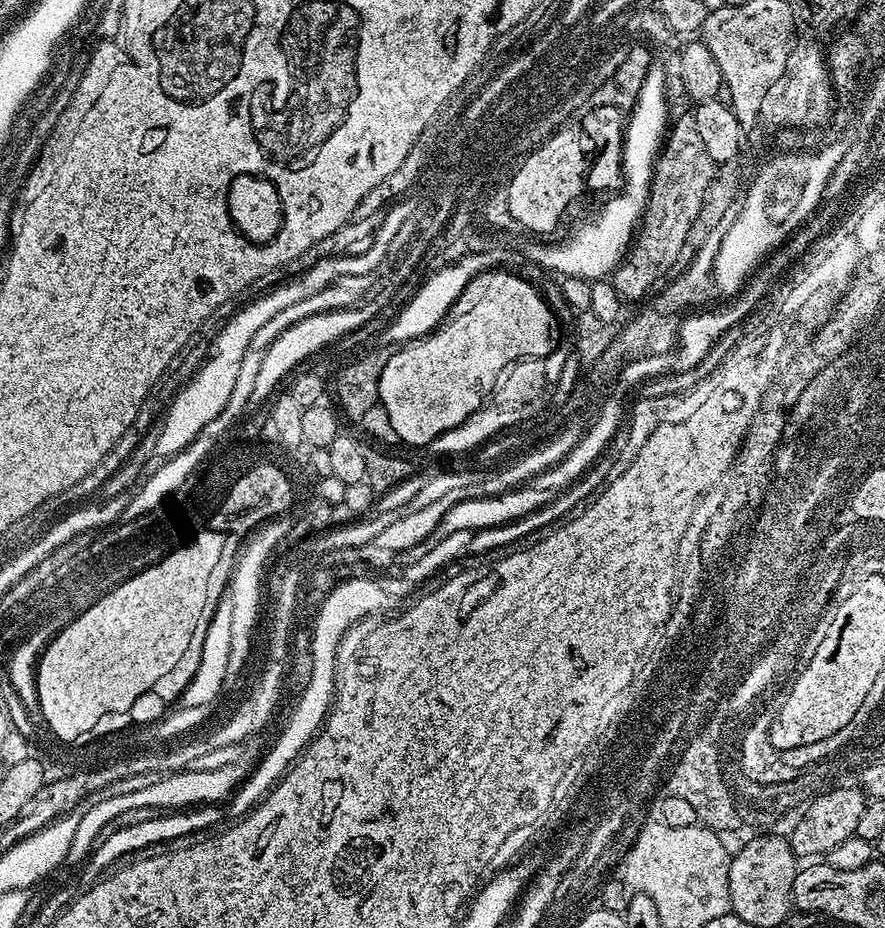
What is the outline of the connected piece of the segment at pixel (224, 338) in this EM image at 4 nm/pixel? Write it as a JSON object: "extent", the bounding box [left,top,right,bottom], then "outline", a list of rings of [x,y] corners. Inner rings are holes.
{"extent":[156,286,296,458],"outline":[[[276,286],[273,292],[265,294],[261,300],[245,306],[236,312],[222,327],[211,346],[210,355],[195,369],[194,375],[184,384],[185,388],[172,400],[172,405],[163,413],[164,425],[156,436],[156,452],[160,458],[171,458],[181,452],[193,438],[206,426],[206,422],[214,422],[218,414],[230,402],[230,394],[234,390],[234,382],[238,379],[238,369],[242,366],[242,354],[246,354],[246,346],[250,346],[250,338],[276,314],[276,304],[284,304],[284,300],[292,300],[296,296],[296,288]]]}

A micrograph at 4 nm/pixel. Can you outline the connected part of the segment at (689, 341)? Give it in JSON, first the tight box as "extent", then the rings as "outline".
{"extent":[618,270,773,386],"outline":[[[767,270],[764,272],[764,276],[760,276],[760,280],[755,282],[748,280],[746,287],[739,293],[738,298],[733,299],[727,305],[729,308],[722,308],[726,306],[716,306],[711,309],[713,312],[708,312],[710,310],[700,310],[695,314],[688,314],[690,316],[685,315],[683,317],[685,320],[680,324],[680,348],[674,349],[673,352],[664,352],[661,356],[645,354],[638,357],[634,362],[630,362],[626,367],[619,369],[618,375],[620,375],[621,382],[639,386],[645,380],[651,380],[654,376],[690,370],[694,366],[698,366],[698,362],[702,362],[702,358],[706,358],[710,346],[714,346],[714,342],[718,342],[718,338],[722,334],[726,334],[726,330],[730,330],[730,326],[748,320],[744,312],[748,311],[748,307],[754,306],[754,298],[760,296],[761,291],[765,289],[766,282],[769,281],[772,274],[773,270]]]}

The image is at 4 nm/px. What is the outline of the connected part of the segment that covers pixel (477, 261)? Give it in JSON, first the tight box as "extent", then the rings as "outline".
{"extent":[382,246,516,346],"outline":[[[488,246],[479,252],[468,253],[464,257],[462,264],[457,264],[454,268],[450,268],[447,272],[441,272],[440,275],[436,276],[432,283],[428,284],[423,292],[420,292],[419,299],[412,303],[407,312],[404,312],[404,316],[399,316],[400,323],[392,320],[387,325],[388,329],[383,330],[382,337],[390,339],[397,346],[400,346],[405,342],[411,342],[420,339],[422,336],[427,336],[447,316],[449,310],[452,309],[452,303],[460,297],[464,292],[464,287],[474,277],[479,276],[482,272],[512,270],[514,269],[515,260],[516,255],[511,246],[505,246],[505,248],[489,248]]]}

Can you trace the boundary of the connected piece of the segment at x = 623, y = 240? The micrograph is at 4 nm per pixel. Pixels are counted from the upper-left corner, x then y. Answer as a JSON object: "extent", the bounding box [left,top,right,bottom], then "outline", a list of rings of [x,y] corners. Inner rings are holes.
{"extent":[534,66,670,281],"outline":[[[660,66],[652,67],[650,74],[646,74],[646,82],[642,82],[642,94],[638,94],[638,102],[632,107],[630,119],[624,133],[622,187],[613,200],[605,202],[600,217],[593,224],[578,229],[565,244],[552,244],[548,248],[547,243],[539,243],[534,255],[549,273],[560,272],[561,277],[578,276],[596,281],[615,272],[616,265],[624,259],[644,214],[652,170],[670,124],[668,96],[664,93],[664,72]]]}

